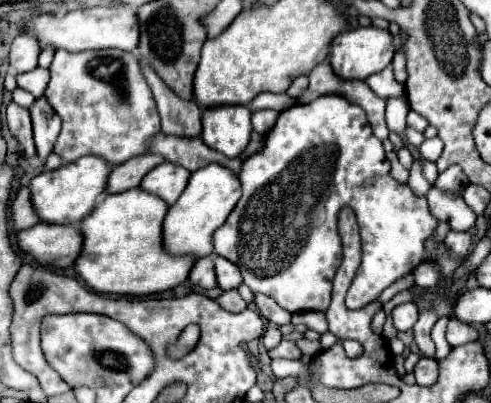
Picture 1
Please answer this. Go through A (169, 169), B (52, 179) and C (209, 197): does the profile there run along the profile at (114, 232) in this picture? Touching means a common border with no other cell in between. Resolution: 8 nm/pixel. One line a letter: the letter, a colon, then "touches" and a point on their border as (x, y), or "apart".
A: touches (155, 195)
B: touches (93, 208)
C: touches (163, 242)

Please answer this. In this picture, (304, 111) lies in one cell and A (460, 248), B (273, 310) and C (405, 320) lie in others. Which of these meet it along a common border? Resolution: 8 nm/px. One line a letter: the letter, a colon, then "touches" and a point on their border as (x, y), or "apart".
A: touches (450, 250)
B: touches (274, 300)
C: apart

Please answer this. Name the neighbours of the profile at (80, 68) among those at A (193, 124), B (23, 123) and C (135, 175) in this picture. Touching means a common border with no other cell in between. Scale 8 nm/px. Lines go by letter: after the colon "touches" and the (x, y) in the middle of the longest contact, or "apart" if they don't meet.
A: touches (152, 94)
B: apart
C: touches (130, 157)

